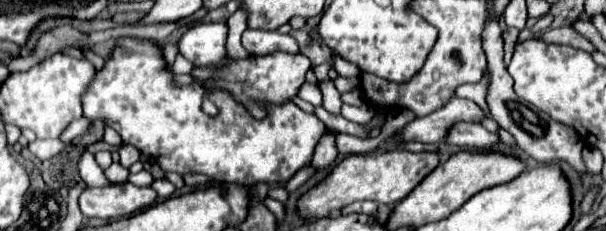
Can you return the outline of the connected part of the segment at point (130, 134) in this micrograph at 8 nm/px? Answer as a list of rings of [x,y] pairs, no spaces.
[[[119,38],[119,46],[105,62],[105,68],[97,72],[89,90],[83,96],[83,116],[89,120],[105,120],[113,126],[123,144],[135,146],[139,152],[153,156],[165,172],[177,172],[181,176],[189,172],[205,174],[211,180],[233,182],[241,186],[253,186],[257,182],[285,182],[299,168],[311,162],[313,150],[325,132],[325,124],[315,116],[303,112],[293,102],[283,106],[271,106],[269,116],[263,120],[253,120],[249,112],[237,104],[227,92],[215,90],[211,100],[219,106],[219,116],[211,118],[201,112],[201,102],[205,96],[205,88],[199,84],[191,86],[175,86],[171,68],[165,68],[161,48],[153,40],[141,38]]]

